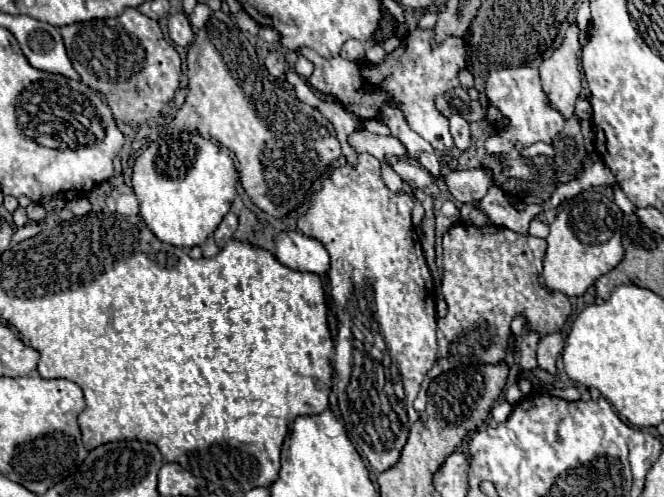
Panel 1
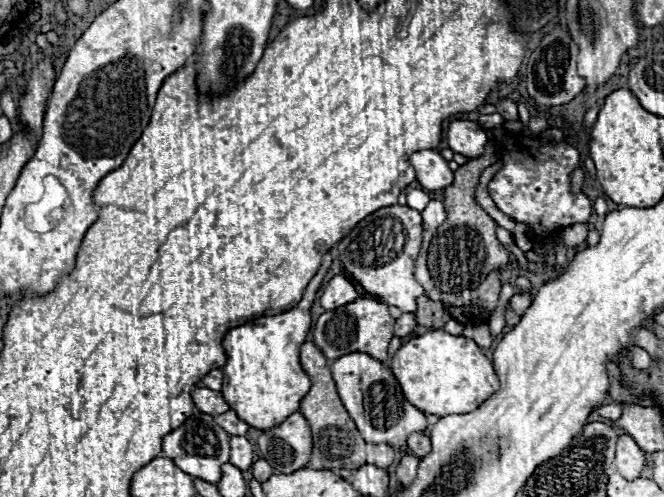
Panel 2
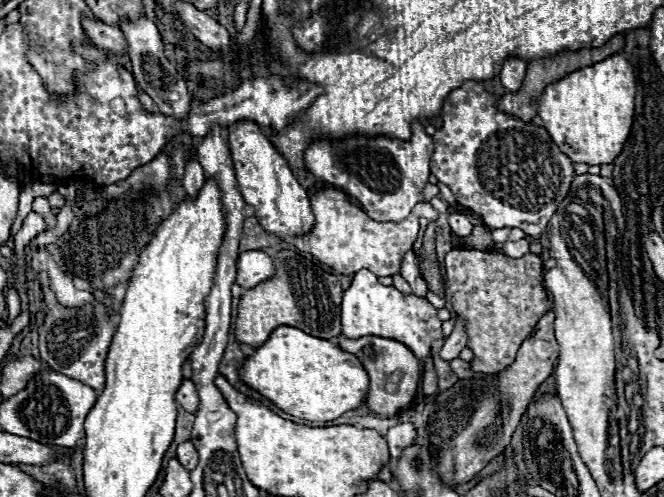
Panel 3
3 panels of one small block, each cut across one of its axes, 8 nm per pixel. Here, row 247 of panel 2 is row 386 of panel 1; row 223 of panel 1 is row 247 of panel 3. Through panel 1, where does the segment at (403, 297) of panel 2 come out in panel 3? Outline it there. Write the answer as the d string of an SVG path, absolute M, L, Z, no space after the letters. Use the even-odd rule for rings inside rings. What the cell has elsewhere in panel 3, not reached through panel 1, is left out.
M324 188L310 196L312 212L316 222L308 234L294 236L294 246L302 252L310 252L320 262L328 264L340 274L356 274L360 268L368 268L376 276L394 276L400 272L402 258L418 238L418 218L432 214L438 218L438 212L430 204L416 204L412 214L402 222L378 222L372 220L358 206L352 206L348 196L338 188Z

